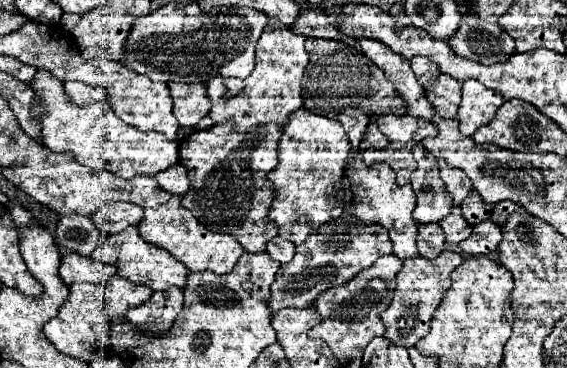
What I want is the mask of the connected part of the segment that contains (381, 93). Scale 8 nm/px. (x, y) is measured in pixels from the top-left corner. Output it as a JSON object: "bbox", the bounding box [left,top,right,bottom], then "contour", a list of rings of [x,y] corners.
{"bbox":[302,39,406,137],"contour":[[[306,39],[306,51],[310,53],[310,63],[302,77],[304,107],[308,111],[326,115],[326,117],[342,123],[342,127],[348,131],[348,137],[362,135],[362,127],[354,127],[354,119],[360,119],[362,113],[366,113],[366,115],[388,115],[388,113],[402,115],[402,113],[406,113],[406,103],[400,99],[394,85],[384,77],[384,71],[380,67],[376,67],[362,51],[350,47],[348,43],[340,43],[334,39]]]}

